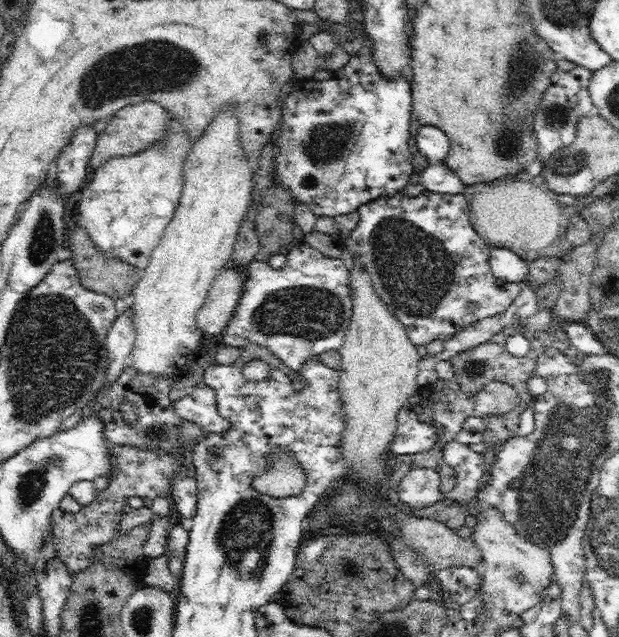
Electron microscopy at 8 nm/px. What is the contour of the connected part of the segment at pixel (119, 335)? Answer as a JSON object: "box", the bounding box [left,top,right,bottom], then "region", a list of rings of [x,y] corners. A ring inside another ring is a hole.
{"box":[106,294,135,386],"region":[[[131,294],[123,299],[127,303],[127,310],[119,314],[113,321],[106,336],[106,349],[108,354],[108,369],[106,384],[111,386],[123,372],[132,354],[135,333],[133,328],[133,297]]]}

